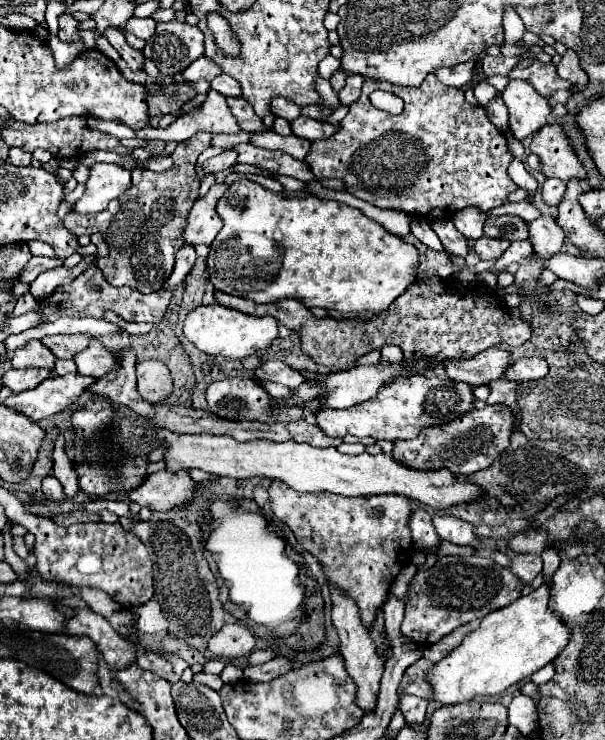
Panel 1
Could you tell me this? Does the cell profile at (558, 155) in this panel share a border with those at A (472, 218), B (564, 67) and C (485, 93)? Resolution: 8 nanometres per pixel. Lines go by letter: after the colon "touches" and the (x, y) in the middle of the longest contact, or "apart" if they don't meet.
A: apart
B: apart
C: apart

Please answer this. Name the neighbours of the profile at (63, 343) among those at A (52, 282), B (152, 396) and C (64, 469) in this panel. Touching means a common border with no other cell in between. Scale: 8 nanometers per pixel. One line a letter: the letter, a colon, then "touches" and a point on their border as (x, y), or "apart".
A: apart
B: apart
C: apart

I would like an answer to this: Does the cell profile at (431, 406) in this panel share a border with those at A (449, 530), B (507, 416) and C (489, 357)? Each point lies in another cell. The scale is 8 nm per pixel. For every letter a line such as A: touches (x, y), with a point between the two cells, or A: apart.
A: apart
B: touches (436, 426)
C: touches (460, 381)

